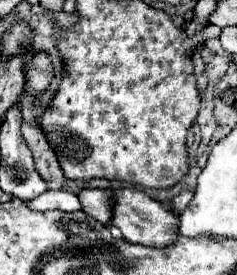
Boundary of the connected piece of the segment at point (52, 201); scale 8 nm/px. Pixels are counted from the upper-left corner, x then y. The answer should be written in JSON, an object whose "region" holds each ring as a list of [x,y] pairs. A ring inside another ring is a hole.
{"region":[[[46,190],[44,194],[32,200],[22,200],[22,202],[30,210],[64,210],[64,212],[80,210],[80,202],[76,194],[66,192],[66,190]]]}

